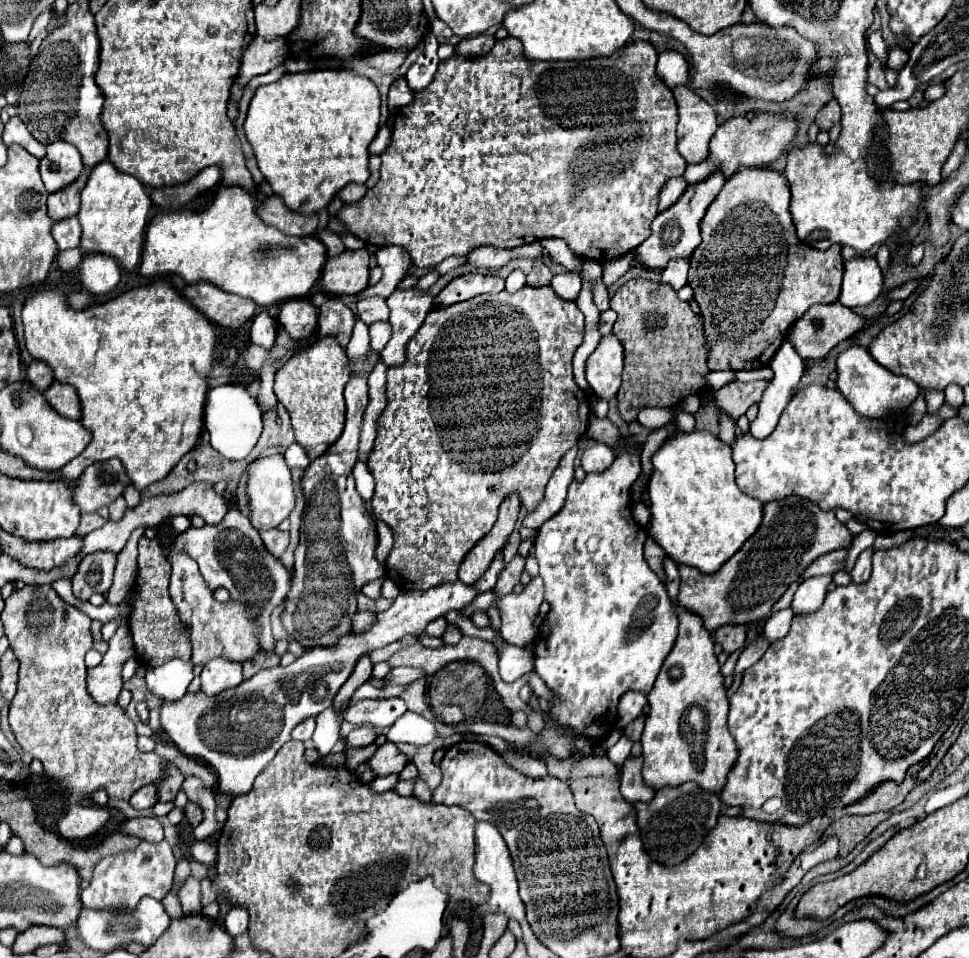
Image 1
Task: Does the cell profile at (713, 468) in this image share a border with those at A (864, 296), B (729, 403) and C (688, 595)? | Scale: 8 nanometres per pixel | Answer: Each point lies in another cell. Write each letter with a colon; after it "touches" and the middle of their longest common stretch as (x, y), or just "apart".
A: apart
B: apart
C: touches (732, 555)

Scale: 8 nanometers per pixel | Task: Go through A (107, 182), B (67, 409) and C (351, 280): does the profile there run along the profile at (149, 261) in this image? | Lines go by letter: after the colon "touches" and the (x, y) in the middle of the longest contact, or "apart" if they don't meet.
A: touches (144, 238)
B: apart
C: touches (321, 269)

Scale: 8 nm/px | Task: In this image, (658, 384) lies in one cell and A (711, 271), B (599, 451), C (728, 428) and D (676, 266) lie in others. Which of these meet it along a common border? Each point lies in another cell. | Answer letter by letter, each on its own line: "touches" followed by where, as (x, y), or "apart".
A: touches (705, 342)
B: apart
C: apart
D: touches (668, 284)

